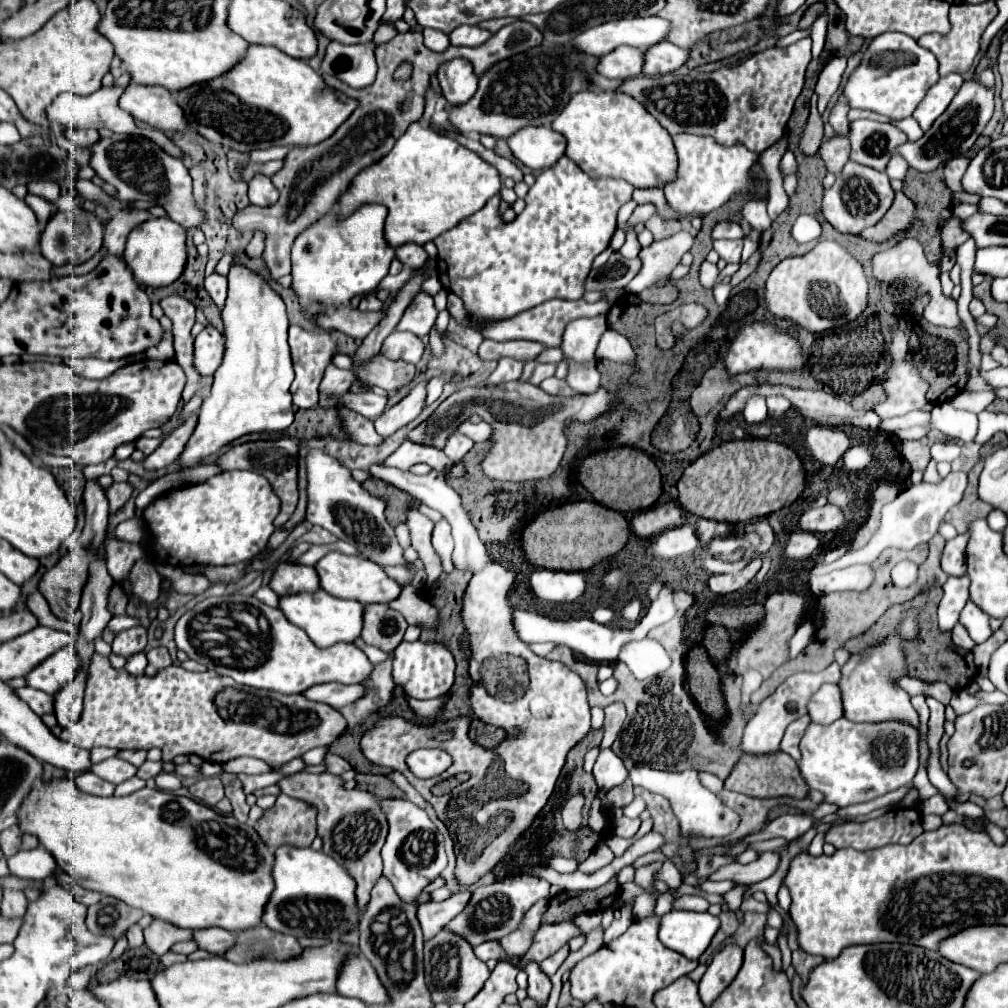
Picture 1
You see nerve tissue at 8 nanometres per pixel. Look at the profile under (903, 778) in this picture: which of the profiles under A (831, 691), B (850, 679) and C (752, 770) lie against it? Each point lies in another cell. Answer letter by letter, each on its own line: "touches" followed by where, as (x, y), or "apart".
A: touches (826, 725)
B: touches (883, 721)
C: touches (803, 776)

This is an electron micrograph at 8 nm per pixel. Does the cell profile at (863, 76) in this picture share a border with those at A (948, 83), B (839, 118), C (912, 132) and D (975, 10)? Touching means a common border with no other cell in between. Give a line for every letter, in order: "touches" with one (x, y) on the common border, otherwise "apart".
A: touches (925, 96)
B: touches (845, 99)
C: touches (901, 118)
D: touches (933, 55)

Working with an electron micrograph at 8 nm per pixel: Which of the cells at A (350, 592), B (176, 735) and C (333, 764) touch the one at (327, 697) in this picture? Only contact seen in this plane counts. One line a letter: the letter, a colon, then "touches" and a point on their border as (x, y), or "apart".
A: apart
B: touches (320, 701)
C: apart

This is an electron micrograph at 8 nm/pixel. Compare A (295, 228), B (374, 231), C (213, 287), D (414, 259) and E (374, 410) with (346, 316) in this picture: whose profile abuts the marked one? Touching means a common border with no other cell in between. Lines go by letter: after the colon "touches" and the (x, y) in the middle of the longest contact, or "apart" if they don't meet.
A: apart
B: touches (339, 306)
C: apart
D: apart
E: apart

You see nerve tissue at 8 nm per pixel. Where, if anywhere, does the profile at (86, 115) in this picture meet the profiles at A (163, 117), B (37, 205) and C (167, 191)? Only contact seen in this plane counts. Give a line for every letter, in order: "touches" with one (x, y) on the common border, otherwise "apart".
A: touches (124, 109)
B: apart
C: touches (120, 133)

